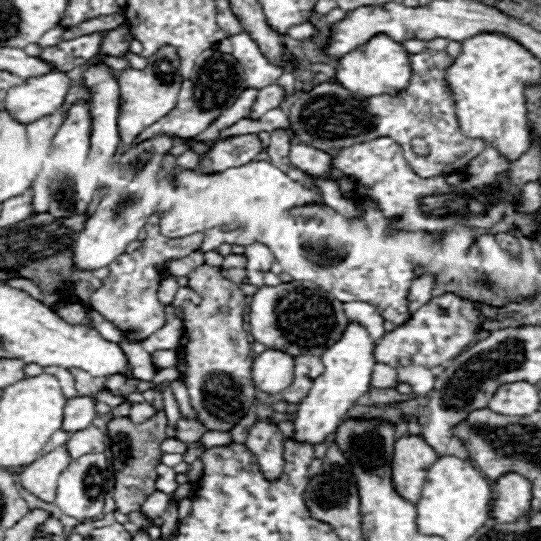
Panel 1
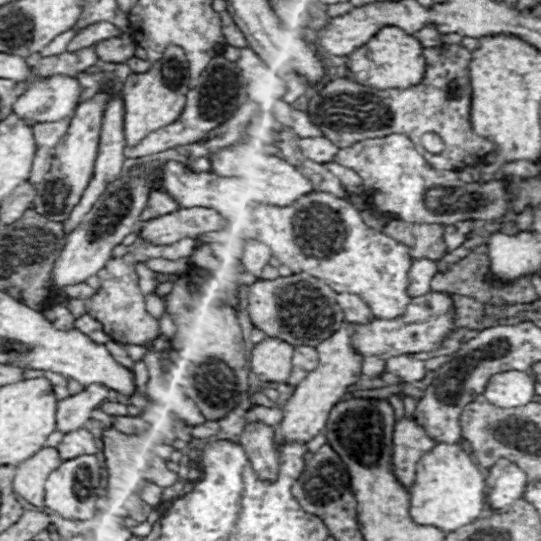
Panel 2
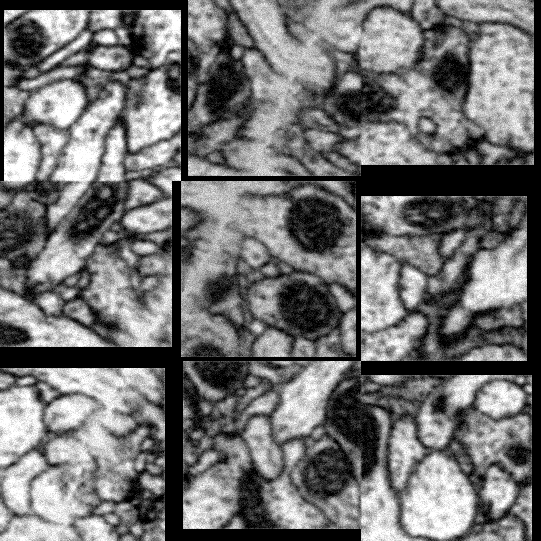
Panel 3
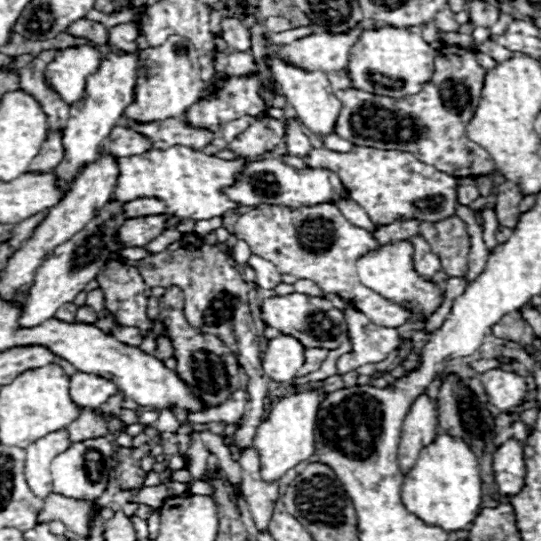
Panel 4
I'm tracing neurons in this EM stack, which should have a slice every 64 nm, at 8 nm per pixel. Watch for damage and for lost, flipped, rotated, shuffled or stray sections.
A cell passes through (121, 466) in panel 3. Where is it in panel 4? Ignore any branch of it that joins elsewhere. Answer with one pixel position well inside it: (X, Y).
(129, 475)

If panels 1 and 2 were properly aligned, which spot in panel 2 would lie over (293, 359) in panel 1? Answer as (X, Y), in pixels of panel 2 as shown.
(287, 350)

